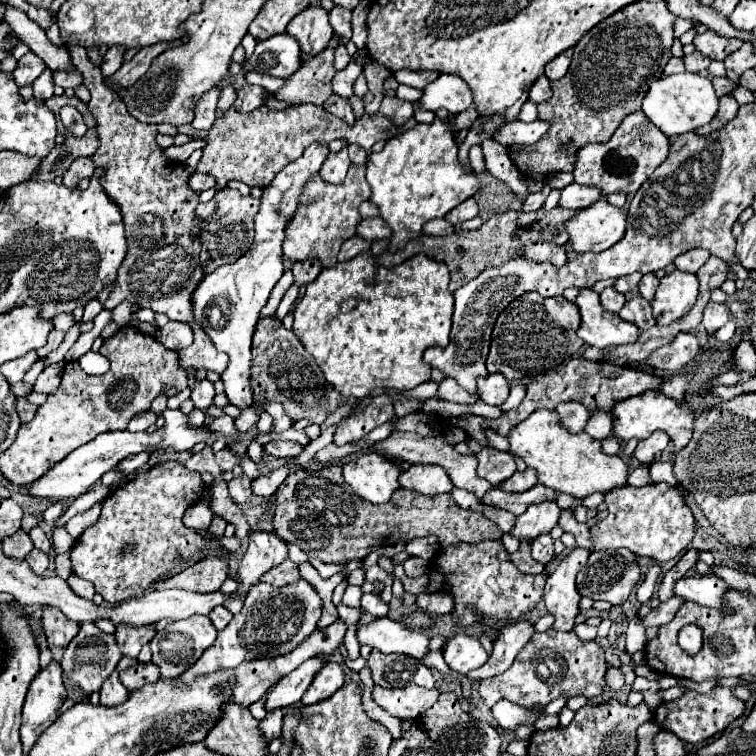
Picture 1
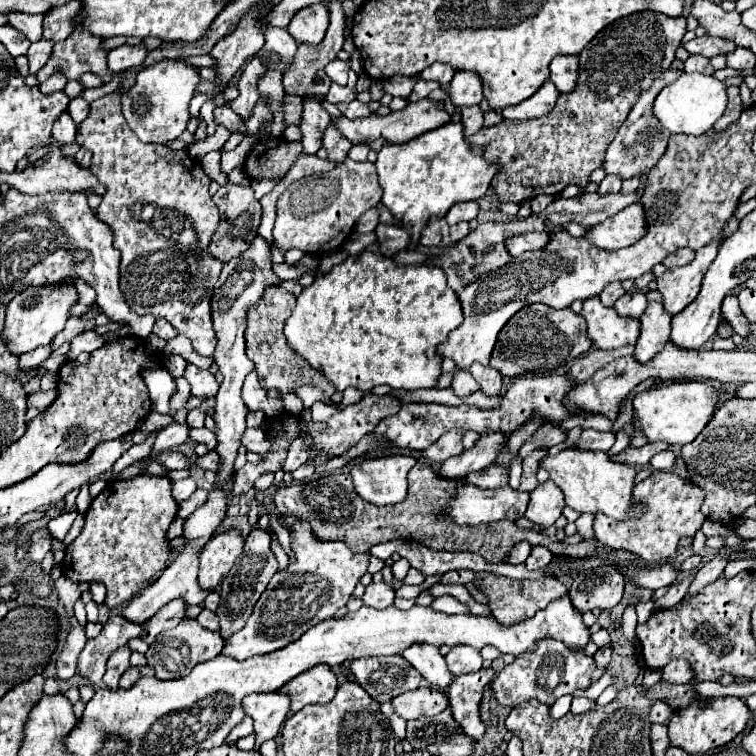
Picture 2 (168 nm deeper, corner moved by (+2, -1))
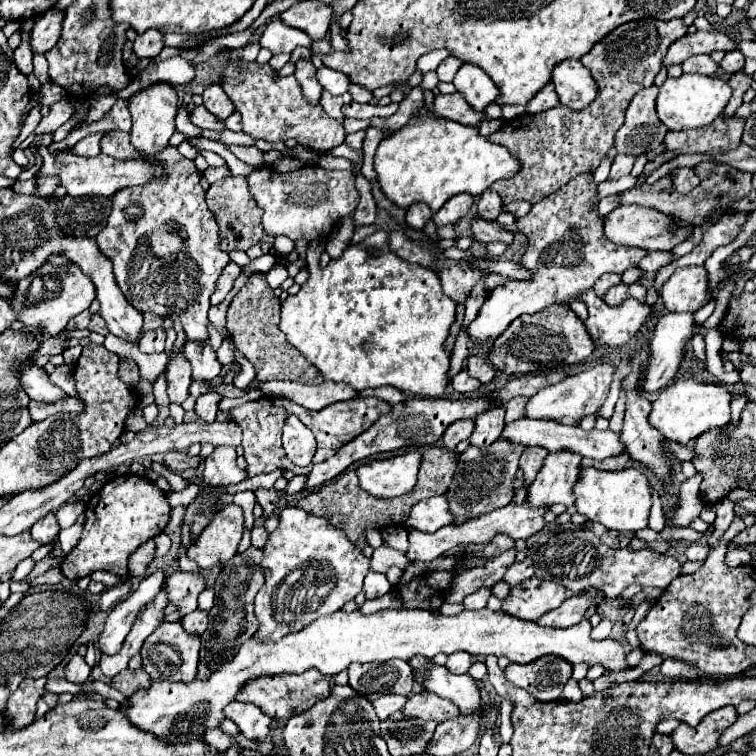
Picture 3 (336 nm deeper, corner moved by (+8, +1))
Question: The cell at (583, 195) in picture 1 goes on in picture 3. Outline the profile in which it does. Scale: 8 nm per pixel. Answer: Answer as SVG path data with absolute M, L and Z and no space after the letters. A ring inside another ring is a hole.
M617 155L617 157L613 159L609 179L621 179L623 175L629 175L629 171L633 169L633 163L635 163L635 159L633 159L633 157L627 157L627 155Z

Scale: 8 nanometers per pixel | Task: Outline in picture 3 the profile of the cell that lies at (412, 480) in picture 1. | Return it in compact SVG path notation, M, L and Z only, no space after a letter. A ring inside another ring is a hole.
M495 407L479 415L479 419L475 419L475 431L469 437L469 443L473 447L487 447L493 441L497 441L499 431L503 431L505 427L503 417L505 417L505 407Z

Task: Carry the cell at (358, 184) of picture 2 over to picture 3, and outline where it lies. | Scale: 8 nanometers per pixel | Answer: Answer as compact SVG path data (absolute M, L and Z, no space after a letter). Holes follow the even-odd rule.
M307 165L291 173L279 173L271 167L257 167L249 177L249 191L263 209L263 229L267 235L285 235L293 241L327 239L345 215L351 215L359 203L355 175L351 171L327 171Z

